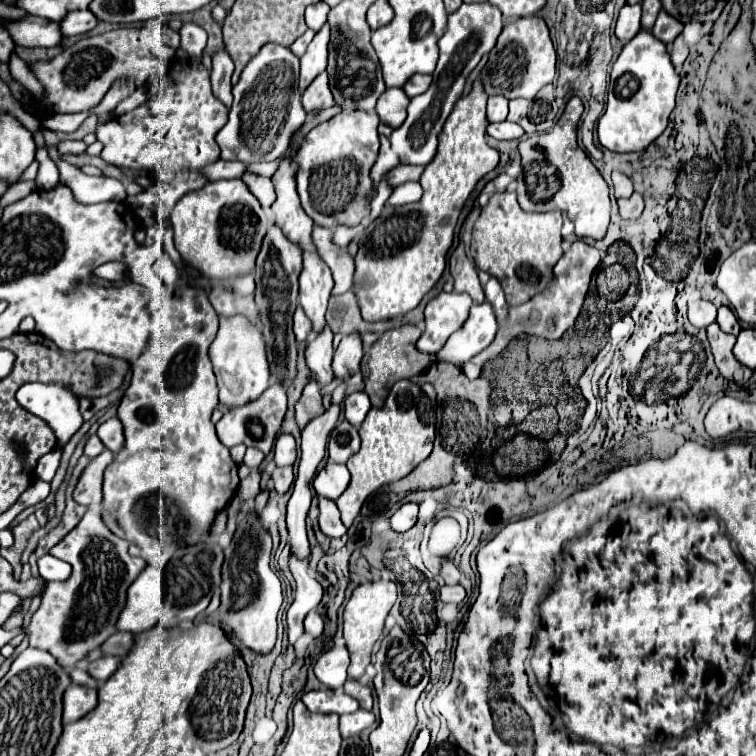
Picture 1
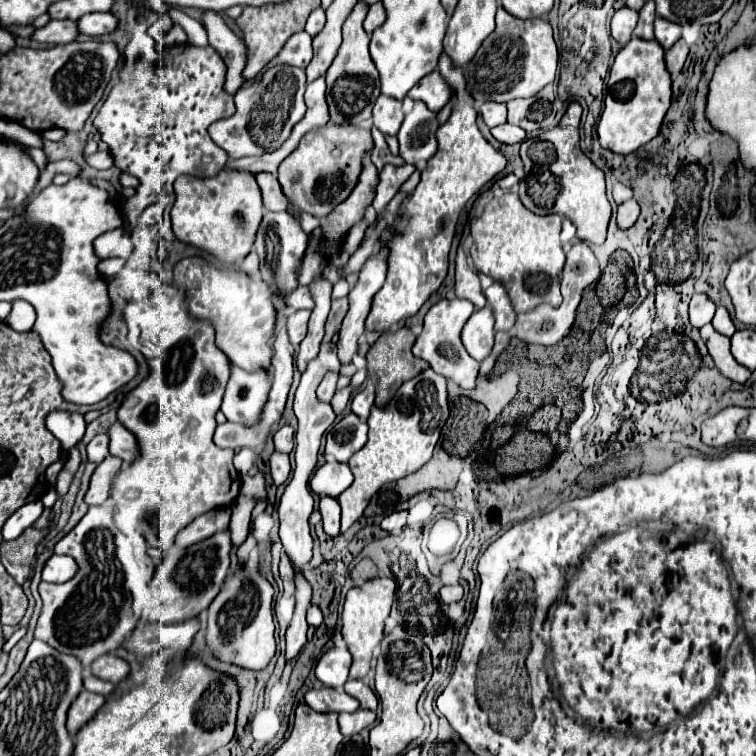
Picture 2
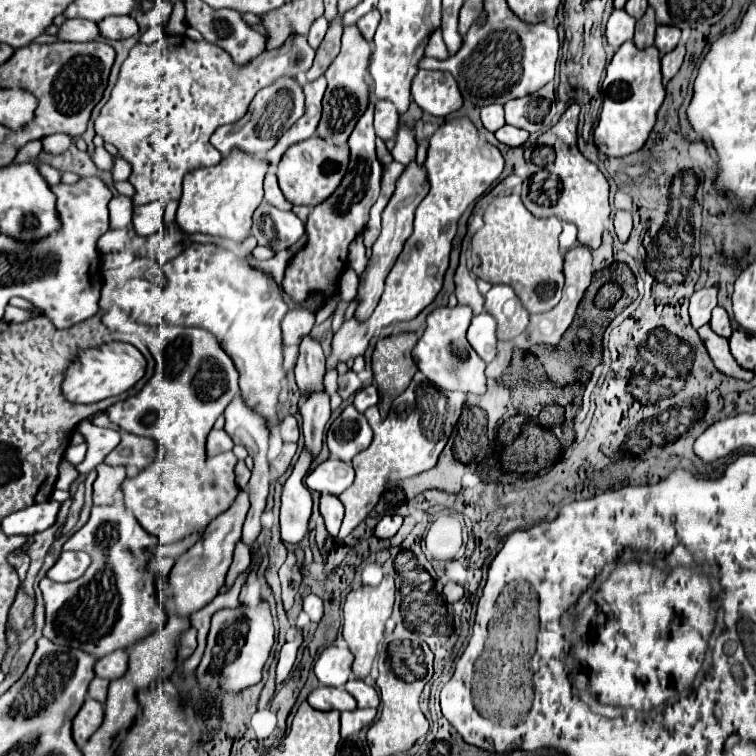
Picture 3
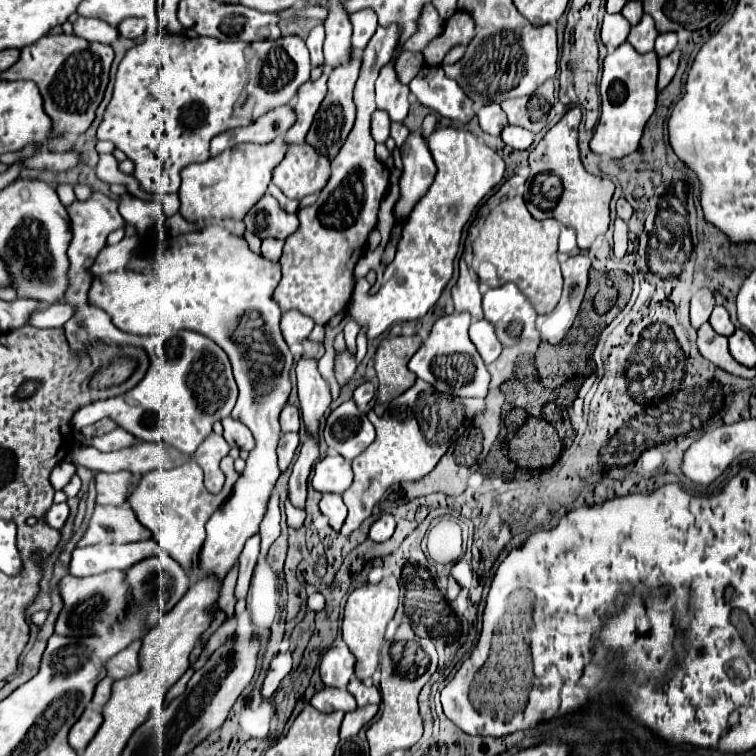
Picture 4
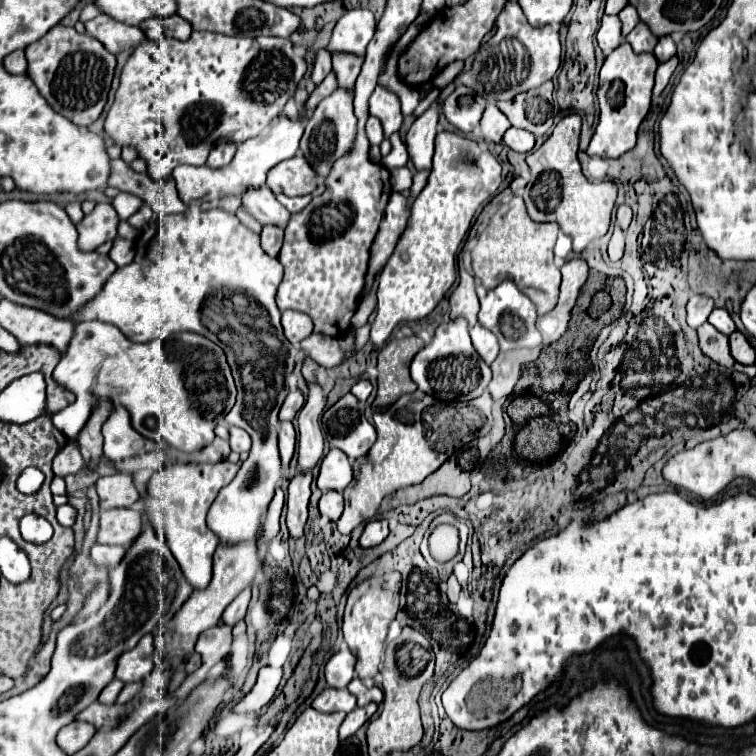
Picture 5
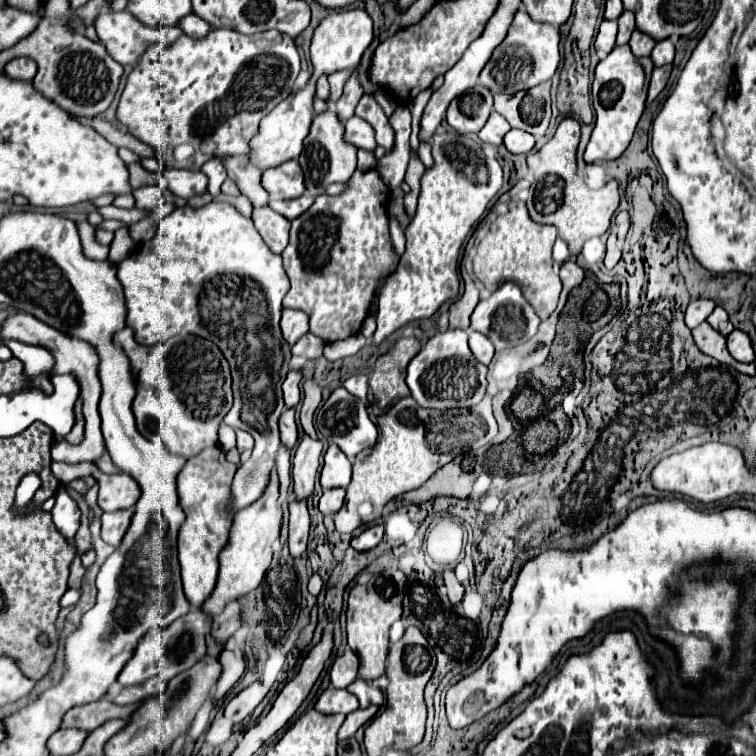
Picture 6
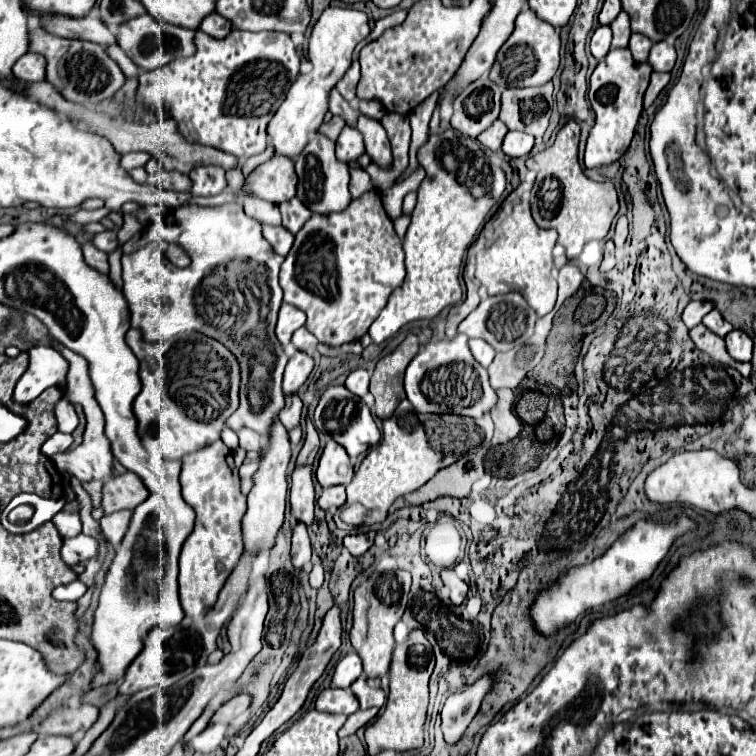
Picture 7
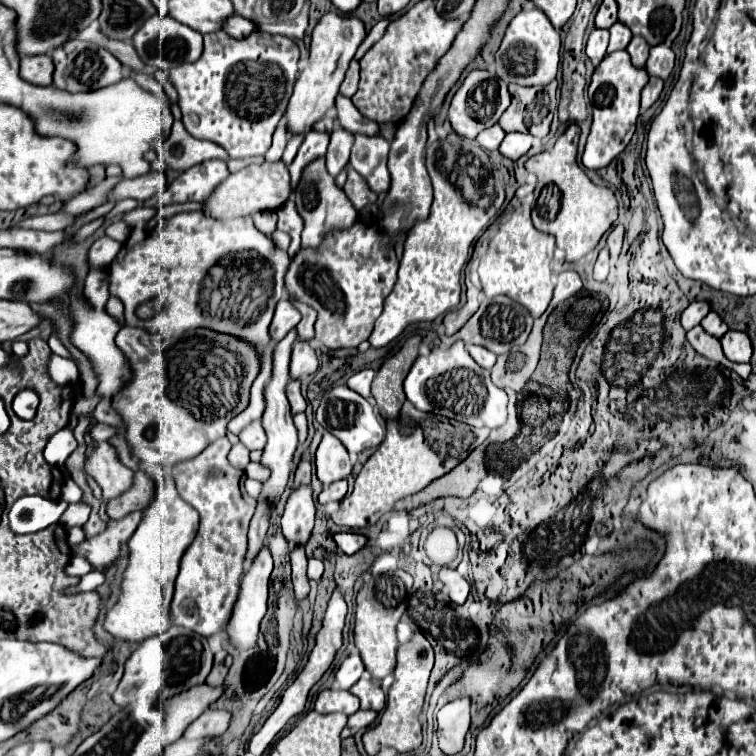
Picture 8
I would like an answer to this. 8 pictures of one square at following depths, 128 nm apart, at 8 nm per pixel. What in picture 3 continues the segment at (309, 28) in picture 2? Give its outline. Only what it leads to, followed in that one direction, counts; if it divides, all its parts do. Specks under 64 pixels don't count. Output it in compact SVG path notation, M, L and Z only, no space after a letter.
M320 16L320 18L316 20L316 24L312 24L312 28L310 28L310 32L308 32L308 44L310 44L314 50L318 50L320 42L322 42L324 36L326 36L326 30L328 30L328 22L326 22L324 16Z

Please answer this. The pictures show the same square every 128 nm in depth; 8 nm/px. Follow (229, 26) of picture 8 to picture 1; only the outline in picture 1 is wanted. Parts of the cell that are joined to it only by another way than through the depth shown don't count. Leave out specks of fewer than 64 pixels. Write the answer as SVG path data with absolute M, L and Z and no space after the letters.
M80 10L80 12L72 12L68 18L64 18L60 22L64 36L78 36L78 34L86 34L90 30L94 30L98 26L100 20L96 20L90 10Z

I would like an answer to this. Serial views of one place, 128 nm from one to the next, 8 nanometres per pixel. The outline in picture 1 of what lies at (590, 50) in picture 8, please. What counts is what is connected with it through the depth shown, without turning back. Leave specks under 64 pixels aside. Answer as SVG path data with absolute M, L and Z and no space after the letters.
M626 4L620 12L618 12L618 20L616 20L616 38L626 44L630 42L640 30L640 4Z

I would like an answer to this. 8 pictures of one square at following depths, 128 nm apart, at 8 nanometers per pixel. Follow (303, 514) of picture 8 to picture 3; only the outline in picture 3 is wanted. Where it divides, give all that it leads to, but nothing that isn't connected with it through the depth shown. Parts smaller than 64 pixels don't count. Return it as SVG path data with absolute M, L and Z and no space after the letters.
M306 336L300 344L300 354L296 362L296 384L300 388L300 394L308 392L320 392L324 388L324 372L326 372L326 358L322 354L322 348L316 340Z

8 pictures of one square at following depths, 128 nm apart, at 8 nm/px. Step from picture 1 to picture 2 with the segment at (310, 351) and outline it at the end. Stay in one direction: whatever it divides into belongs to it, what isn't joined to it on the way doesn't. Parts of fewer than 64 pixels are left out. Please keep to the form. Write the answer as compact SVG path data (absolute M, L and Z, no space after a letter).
M326 374L324 376L324 380L320 382L318 392L316 392L320 402L330 402L332 400L332 396L336 392L336 380L338 380L338 374Z

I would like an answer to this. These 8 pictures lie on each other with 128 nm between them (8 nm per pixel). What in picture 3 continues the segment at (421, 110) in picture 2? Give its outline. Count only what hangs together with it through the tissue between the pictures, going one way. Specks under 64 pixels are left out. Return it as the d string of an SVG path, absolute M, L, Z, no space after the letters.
M400 124L398 136L396 136L396 146L392 150L394 160L400 164L408 164L416 156L416 146L418 146L418 140L414 138L414 132L406 124Z

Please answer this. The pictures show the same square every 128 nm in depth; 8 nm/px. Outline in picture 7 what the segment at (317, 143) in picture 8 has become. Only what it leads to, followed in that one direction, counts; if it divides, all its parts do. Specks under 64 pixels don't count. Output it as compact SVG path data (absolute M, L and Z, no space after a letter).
M334 116L328 124L322 124L322 126L318 128L318 132L324 134L324 136L328 136L330 140L336 140L342 128L344 128L344 120L342 120L340 116Z

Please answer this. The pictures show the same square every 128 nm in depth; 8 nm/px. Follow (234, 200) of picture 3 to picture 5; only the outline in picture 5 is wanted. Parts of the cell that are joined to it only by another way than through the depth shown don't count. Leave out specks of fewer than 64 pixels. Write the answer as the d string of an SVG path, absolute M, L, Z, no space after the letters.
M278 116L278 120L272 124L272 128L268 128L266 132L262 132L256 138L242 142L236 150L234 160L226 168L220 168L220 170L212 170L206 166L178 166L178 168L174 168L172 178L176 182L176 190L182 198L182 202L192 204L196 200L202 200L204 196L208 196L210 200L216 200L226 194L244 194L248 186L262 186L266 182L266 174L270 168L274 168L282 160L292 158L298 152L302 134L304 134L304 124L300 118L292 120L288 116Z

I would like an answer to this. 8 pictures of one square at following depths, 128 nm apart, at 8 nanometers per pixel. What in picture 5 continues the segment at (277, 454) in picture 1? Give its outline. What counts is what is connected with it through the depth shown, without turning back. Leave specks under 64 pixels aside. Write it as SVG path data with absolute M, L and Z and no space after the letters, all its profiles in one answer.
M296 388L296 390L290 390L284 404L282 404L282 410L280 410L280 420L294 420L294 416L298 414L298 410L302 408L304 404L304 394Z

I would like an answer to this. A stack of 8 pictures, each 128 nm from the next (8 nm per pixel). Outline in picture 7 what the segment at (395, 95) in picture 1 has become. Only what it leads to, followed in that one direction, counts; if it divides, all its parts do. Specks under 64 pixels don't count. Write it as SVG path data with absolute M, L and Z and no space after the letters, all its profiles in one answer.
M344 126L336 140L336 158L344 162L352 162L360 154L364 154L362 134L352 126Z

